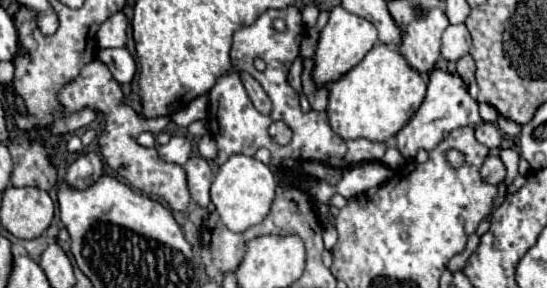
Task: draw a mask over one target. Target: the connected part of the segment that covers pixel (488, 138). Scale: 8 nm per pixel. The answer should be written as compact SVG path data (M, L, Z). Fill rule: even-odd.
M482 122L476 126L476 140L488 148L498 148L502 142L502 136L500 136L500 130L496 124Z

